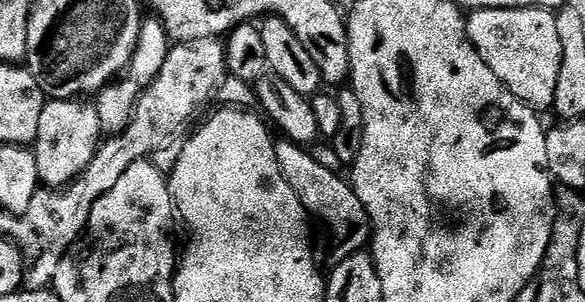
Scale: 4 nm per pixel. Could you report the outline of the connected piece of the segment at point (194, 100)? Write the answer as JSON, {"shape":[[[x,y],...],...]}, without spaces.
{"shape":[[[207,35],[205,37],[186,38],[174,43],[161,66],[161,72],[155,77],[151,85],[144,90],[135,107],[135,116],[121,131],[110,135],[100,145],[93,160],[76,178],[58,186],[43,186],[35,191],[27,209],[28,223],[34,226],[38,235],[47,239],[43,250],[40,249],[34,264],[34,274],[39,278],[40,285],[48,285],[48,282],[59,270],[63,256],[71,244],[86,231],[88,218],[92,212],[92,206],[109,188],[117,184],[117,181],[125,174],[128,168],[135,162],[146,159],[149,153],[155,151],[169,136],[173,135],[193,114],[201,104],[205,103],[214,93],[217,94],[220,86],[226,79],[225,68],[229,66],[226,45],[218,37]]]}

